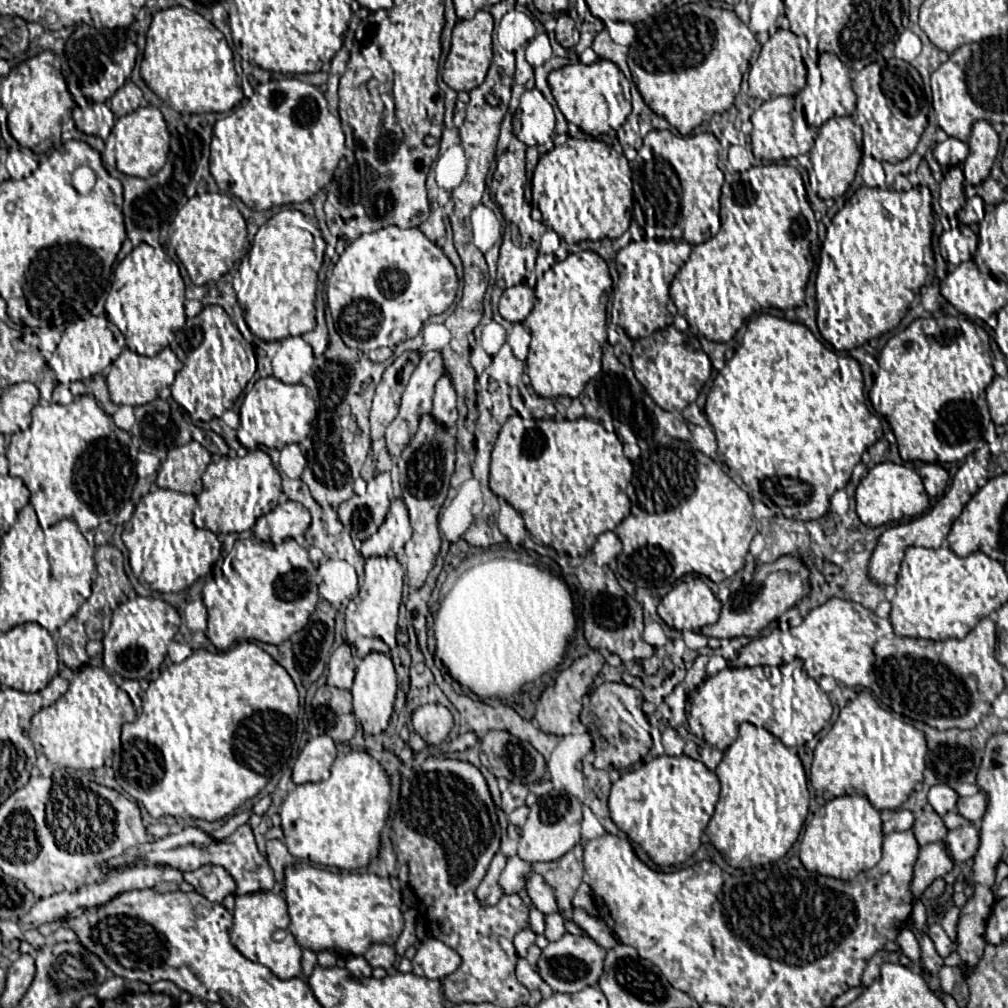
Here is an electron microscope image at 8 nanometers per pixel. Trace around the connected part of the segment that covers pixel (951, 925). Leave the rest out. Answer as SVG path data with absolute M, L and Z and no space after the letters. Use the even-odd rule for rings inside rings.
M949 906L943 920L941 920L941 926L943 930L947 932L947 936L955 942L955 934L957 934L957 918L959 918L959 908L957 906Z

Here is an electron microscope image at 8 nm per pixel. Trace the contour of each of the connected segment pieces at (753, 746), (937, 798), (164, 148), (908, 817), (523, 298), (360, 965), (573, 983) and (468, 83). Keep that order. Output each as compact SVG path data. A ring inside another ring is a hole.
M745 722L739 726L739 738L725 750L723 760L719 762L715 772L721 782L721 798L715 806L715 814L711 816L705 834L709 834L713 846L723 854L725 862L735 868L753 868L783 858L799 838L809 812L807 776L797 752L783 746L781 740L777 740L765 728L757 728Z
M939 784L939 786L933 786L929 790L929 796L927 796L929 804L933 806L933 810L939 814L939 816L945 816L947 812L953 812L955 810L955 804L957 804L957 794L953 788L945 786L945 784Z
M141 106L135 112L121 116L116 120L113 130L105 140L105 149L101 153L103 165L108 168L117 168L127 176L149 178L159 172L169 154L169 132L163 120L163 114L153 106Z
M891 810L885 814L885 832L903 832L911 830L913 814L909 810Z
M517 284L503 292L499 300L499 314L509 322L523 322L535 304L535 294L529 286Z
M349 956L347 958L347 970L353 976L371 976L373 968L369 966L369 962L363 956Z
M567 932L561 940L551 942L543 950L543 958L539 958L537 968L541 978L553 988L553 992L579 992L581 988L593 986L599 980L605 952L607 950L597 946L589 936L573 936Z
M479 10L471 20L459 20L453 28L453 42L451 42L451 50L445 62L445 70L443 70L443 82L453 88L453 90L465 90L471 92L473 88L481 86L487 70L491 66L493 60L493 44L491 44L491 34L493 34L494 20L493 16L485 10Z

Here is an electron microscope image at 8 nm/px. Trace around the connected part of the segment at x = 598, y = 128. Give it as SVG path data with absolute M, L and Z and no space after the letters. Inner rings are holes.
M597 60L591 66L581 62L563 66L559 70L553 70L547 82L563 116L593 138L599 138L609 130L617 130L631 114L631 100L623 92L623 84L629 82L611 60Z

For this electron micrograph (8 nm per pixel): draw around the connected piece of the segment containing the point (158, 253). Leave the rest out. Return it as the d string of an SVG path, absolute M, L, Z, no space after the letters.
M139 244L116 266L105 310L123 333L126 346L137 354L155 356L173 342L175 332L185 324L185 284L177 264L162 248Z

